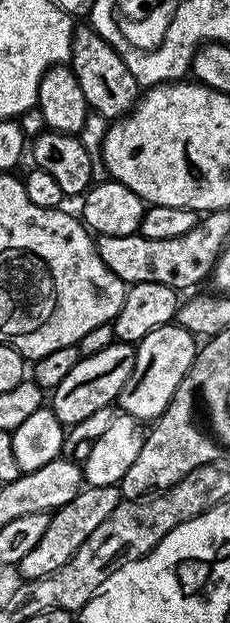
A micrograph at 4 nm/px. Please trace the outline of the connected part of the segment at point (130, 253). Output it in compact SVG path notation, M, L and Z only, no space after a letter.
M199 229L174 236L170 240L150 240L143 238L139 232L130 236L100 236L95 239L96 250L102 264L114 272L125 284L134 282L153 282L166 284L177 292L183 292L187 286L196 285L200 277L205 277L204 246L200 243Z

